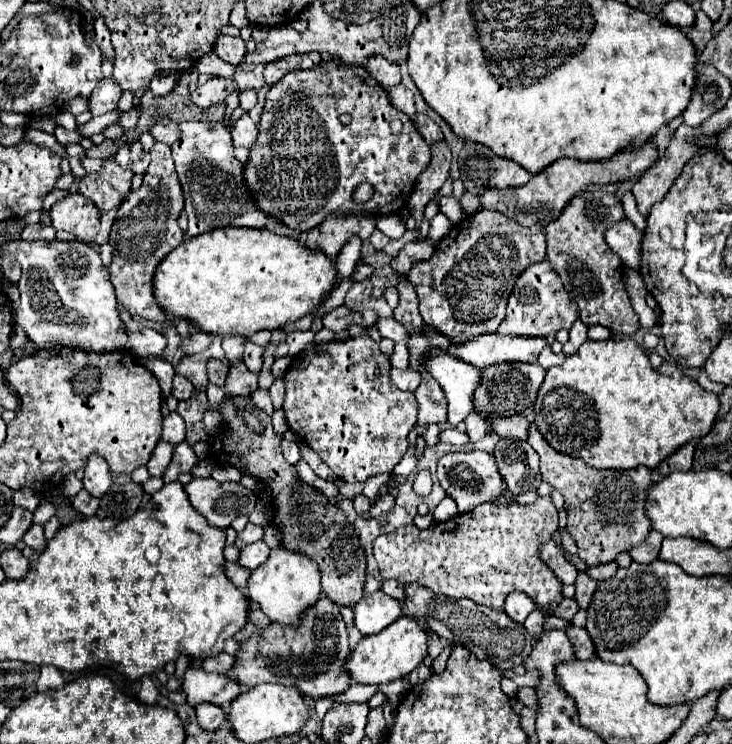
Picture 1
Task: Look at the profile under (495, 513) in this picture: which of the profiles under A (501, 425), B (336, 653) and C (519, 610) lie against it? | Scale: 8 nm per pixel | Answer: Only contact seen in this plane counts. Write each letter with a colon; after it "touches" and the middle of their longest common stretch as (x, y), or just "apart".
A: apart
B: apart
C: touches (519, 591)

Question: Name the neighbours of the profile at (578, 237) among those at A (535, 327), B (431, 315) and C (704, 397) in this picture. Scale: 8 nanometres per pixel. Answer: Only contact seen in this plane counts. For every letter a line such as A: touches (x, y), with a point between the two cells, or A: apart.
A: touches (563, 286)
B: touches (546, 242)
C: touches (622, 337)

